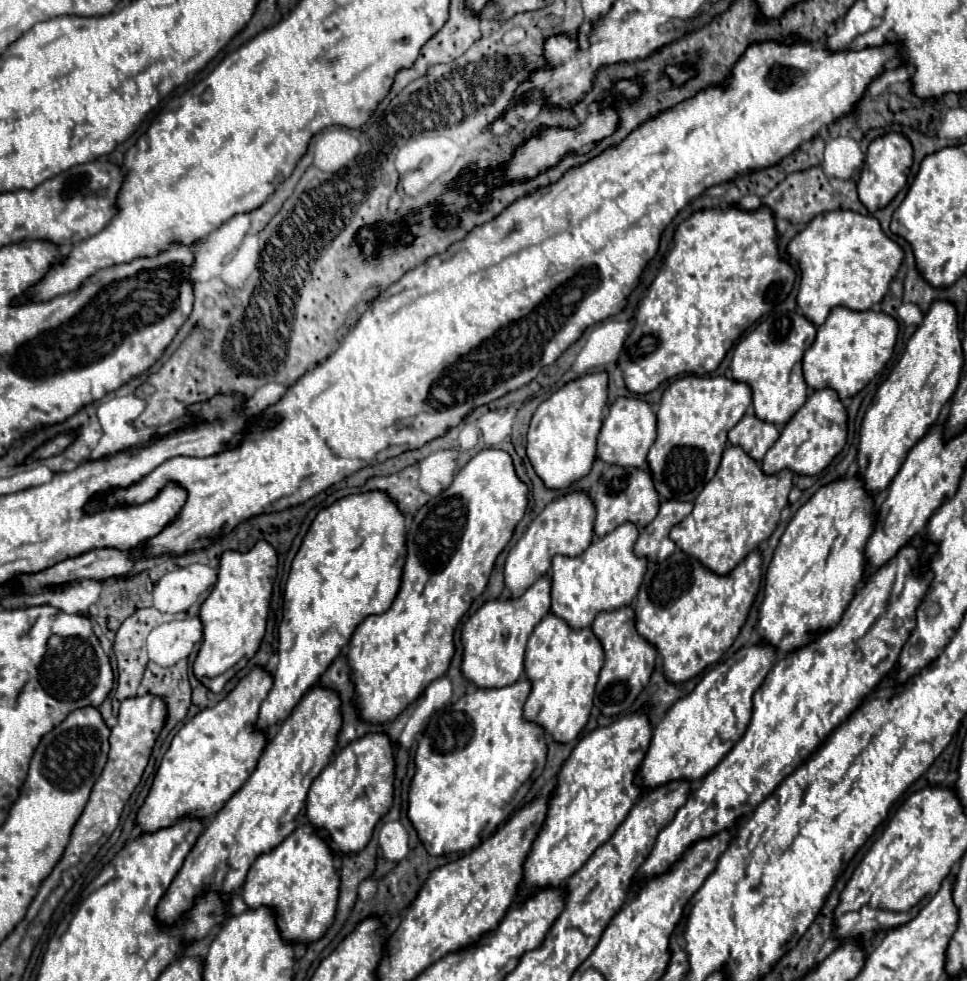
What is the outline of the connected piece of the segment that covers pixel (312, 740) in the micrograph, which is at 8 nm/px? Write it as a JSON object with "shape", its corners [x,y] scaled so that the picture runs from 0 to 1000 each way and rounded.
{"shape":[[[334,698],[322,700],[305,719],[301,729],[291,737],[286,749],[276,757],[262,790],[214,839],[214,845],[204,855],[185,892],[177,900],[173,914],[164,920],[164,939],[181,939],[185,931],[191,931],[198,925],[206,906],[220,904],[241,912],[251,902],[260,880],[307,845],[315,833],[320,802],[332,784],[340,780],[349,764],[351,745],[351,706]]]}

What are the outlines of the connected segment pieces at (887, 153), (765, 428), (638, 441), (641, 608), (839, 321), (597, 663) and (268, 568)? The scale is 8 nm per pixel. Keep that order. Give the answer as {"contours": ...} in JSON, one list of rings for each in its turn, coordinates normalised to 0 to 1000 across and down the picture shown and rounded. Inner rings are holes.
{"contours":[[[[917,136],[911,138],[907,142],[901,144],[899,152],[897,152],[897,162],[895,162],[895,170],[890,174],[890,182],[888,182],[888,203],[892,205],[892,209],[903,217],[911,211],[915,211],[938,187],[938,176],[944,168],[944,150],[940,146],[940,142],[932,136]]],[[[772,421],[756,439],[754,452],[766,454],[781,470],[787,470],[793,458],[806,448],[806,437],[799,431],[787,429],[779,421]]],[[[638,405],[636,411],[630,415],[630,423],[624,429],[617,462],[619,468],[634,474],[653,474],[661,478],[669,478],[669,460],[677,450],[679,441],[679,425],[673,413],[665,405]]],[[[698,560],[696,566],[692,566],[686,574],[671,576],[657,613],[659,643],[665,651],[677,657],[677,662],[686,668],[686,686],[692,694],[702,696],[723,688],[733,678],[739,678],[750,668],[750,664],[758,657],[785,604],[787,588],[789,588],[787,576],[789,576],[787,564],[779,562],[756,584],[741,586],[733,582],[729,576],[725,576],[719,568],[706,564],[704,560]]],[[[861,313],[855,327],[845,333],[841,352],[830,362],[830,382],[837,397],[859,394],[870,407],[888,401],[921,366],[930,331],[928,327],[905,315],[882,317],[876,313]]],[[[566,625],[551,641],[543,664],[543,686],[549,692],[543,733],[562,739],[578,757],[593,755],[609,735],[619,682],[624,682],[624,657],[613,641],[593,641],[574,625]]],[[[266,551],[257,562],[233,562],[220,602],[208,617],[210,655],[200,676],[200,686],[218,704],[229,704],[233,696],[222,696],[226,688],[245,680],[249,672],[260,672],[274,647],[282,590],[286,586],[286,564],[276,551]]]]}

